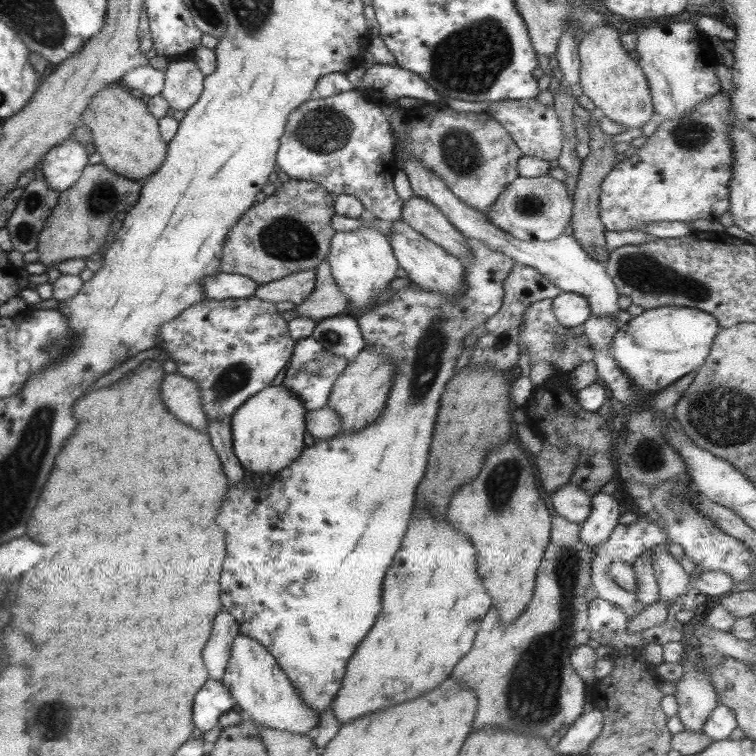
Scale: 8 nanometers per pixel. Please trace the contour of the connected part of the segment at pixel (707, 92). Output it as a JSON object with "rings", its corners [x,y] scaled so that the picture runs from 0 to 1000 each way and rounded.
{"rings":[[[889,29],[873,34],[852,36],[840,42],[840,69],[845,78],[841,81],[854,104],[866,156],[872,160],[897,160],[903,151],[910,151],[925,135],[937,132],[952,122],[952,112],[946,99],[946,87],[952,82],[948,70],[940,61],[939,49],[927,44],[913,29]]]}

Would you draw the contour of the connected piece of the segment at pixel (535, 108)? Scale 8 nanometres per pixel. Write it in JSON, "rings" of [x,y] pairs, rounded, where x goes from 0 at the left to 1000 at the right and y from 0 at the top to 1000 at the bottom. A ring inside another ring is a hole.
{"rings":[[[708,131],[702,134],[668,132],[647,136],[642,149],[653,155],[656,161],[665,167],[689,205],[724,214],[739,208],[745,180],[741,180],[741,165],[730,140],[718,140]]]}

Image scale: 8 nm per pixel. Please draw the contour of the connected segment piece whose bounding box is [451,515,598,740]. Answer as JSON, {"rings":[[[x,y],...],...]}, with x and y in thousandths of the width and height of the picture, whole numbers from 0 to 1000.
{"rings":[[[728,683],[726,717],[718,730],[716,745],[709,753],[706,780],[700,799],[679,824],[663,827],[657,807],[649,802],[634,825],[623,860],[610,869],[597,897],[615,910],[626,913],[631,923],[631,944],[626,950],[626,968],[636,963],[660,963],[684,971],[700,971],[725,978],[734,966],[755,958],[776,929],[772,918],[775,905],[758,886],[753,866],[762,854],[779,847],[780,829],[776,824],[778,799],[791,791],[780,770],[782,725],[766,714],[767,694],[753,690],[742,683]]]}

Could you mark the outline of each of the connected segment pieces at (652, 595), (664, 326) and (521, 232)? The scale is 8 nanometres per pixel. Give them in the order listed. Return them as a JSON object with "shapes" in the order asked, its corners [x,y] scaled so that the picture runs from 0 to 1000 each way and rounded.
{"shapes":[[[[861,724],[848,730],[836,754],[840,762],[841,778],[837,782],[841,794],[852,803],[870,796],[870,776],[860,749]]],[[[861,407],[819,430],[808,448],[804,471],[821,492],[827,492],[848,529],[853,529],[929,484],[938,468],[943,444],[951,437],[948,422],[919,407]]],[[[722,230],[708,235],[681,234],[647,272],[643,288],[663,306],[687,317],[728,319],[745,308],[757,288],[757,259],[743,238]]]]}

